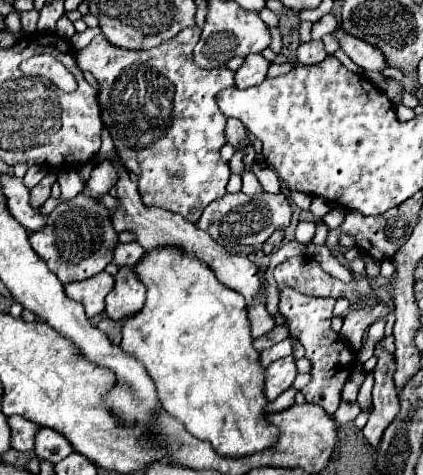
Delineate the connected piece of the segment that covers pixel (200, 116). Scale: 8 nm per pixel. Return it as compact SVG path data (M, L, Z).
M183 29L171 41L149 51L121 49L111 45L103 35L97 35L85 49L75 53L79 69L91 71L101 85L99 105L103 123L111 133L121 163L127 171L133 171L139 177L139 193L143 203L179 213L191 223L197 223L203 209L211 201L225 195L231 171L229 165L219 157L219 149L225 145L223 131L227 117L217 105L217 95L219 91L235 85L233 71L227 67L205 71L193 63L191 53L199 33L201 29Z

